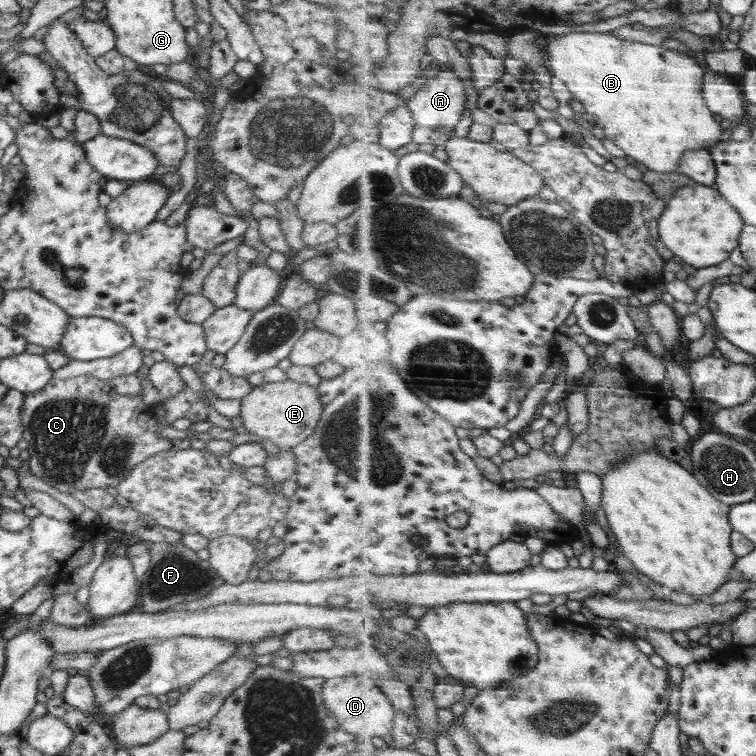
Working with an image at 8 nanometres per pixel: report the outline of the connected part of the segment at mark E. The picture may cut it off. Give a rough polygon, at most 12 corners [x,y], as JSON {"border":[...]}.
{"border":[[262,383],[240,399],[242,428],[280,448],[322,416],[315,387]]}

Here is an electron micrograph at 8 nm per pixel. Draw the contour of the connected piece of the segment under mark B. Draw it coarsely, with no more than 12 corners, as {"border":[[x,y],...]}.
{"border":[[571,32],[547,65],[650,170],[729,130],[694,54]]}

